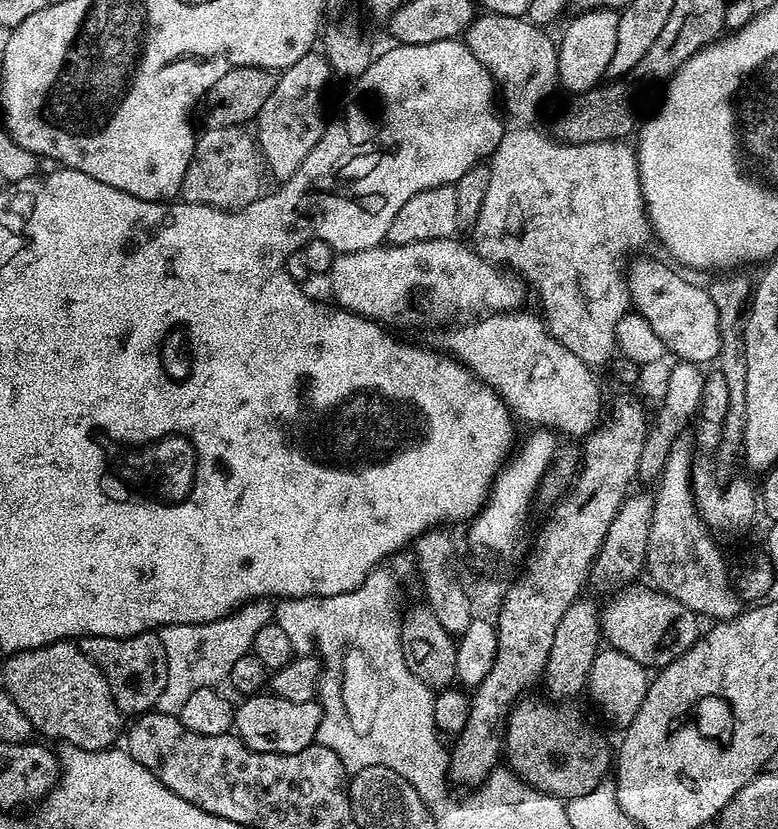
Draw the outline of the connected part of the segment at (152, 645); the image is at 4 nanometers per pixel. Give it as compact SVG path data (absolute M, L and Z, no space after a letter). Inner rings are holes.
M155 631L134 634L126 638L106 638L105 636L81 636L78 640L82 654L102 670L106 686L125 717L135 718L151 712L158 702L158 694L166 690L166 649L162 647Z

